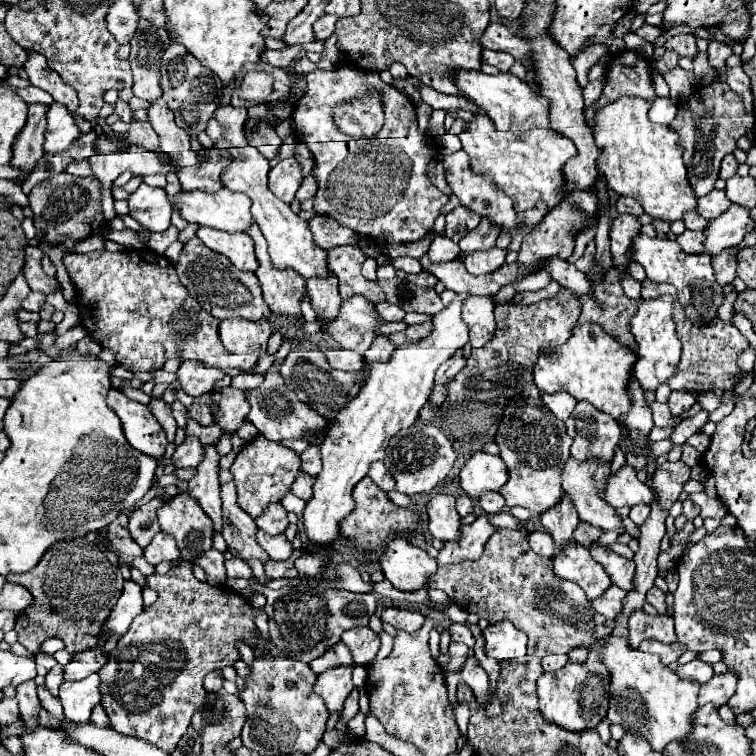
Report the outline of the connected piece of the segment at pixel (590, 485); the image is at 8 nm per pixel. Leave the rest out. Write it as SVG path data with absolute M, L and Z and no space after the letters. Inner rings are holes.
M569 459L563 469L561 469L561 479L563 479L563 489L571 495L577 511L579 511L579 519L587 521L591 525L603 527L607 531L611 529L621 529L621 517L615 513L615 509L605 503L601 499L601 491L603 491L603 483L607 481L607 475L611 473L611 463L599 461L599 459L587 459L587 461L577 461L577 459Z

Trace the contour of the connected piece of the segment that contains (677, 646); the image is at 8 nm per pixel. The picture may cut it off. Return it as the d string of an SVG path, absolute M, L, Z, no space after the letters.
M647 639L641 643L639 647L641 651L651 651L651 653L657 653L661 657L661 663L663 665L669 665L673 661L677 661L681 657L681 653L685 651L685 647L681 643L673 643L673 645L665 645L665 643L659 643L655 639Z

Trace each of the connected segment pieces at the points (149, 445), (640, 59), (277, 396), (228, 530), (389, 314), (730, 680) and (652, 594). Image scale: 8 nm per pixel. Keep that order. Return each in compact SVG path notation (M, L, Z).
M111 389L107 395L107 405L117 413L121 419L123 435L127 443L155 459L161 459L167 447L165 433L147 405L127 399L119 389Z
M623 51L609 61L607 81L603 95L597 103L611 103L617 97L643 97L647 101L655 101L655 89L651 81L649 61L635 51Z
M267 371L265 381L259 387L247 391L247 401L251 405L251 411L247 413L247 421L251 421L259 429L259 433L269 441L301 439L305 433L315 433L327 425L327 419L323 419L307 403L299 401L295 391L285 387L283 375L279 371Z
M235 481L221 483L221 501L223 501L223 539L227 543L227 549L239 559L257 557L265 563L269 555L255 541L257 531L255 521L237 505Z
M375 303L375 313L383 321L401 321L405 317L405 311L401 307L395 307L391 303Z
M725 673L725 675L715 675L711 681L703 683L699 693L699 705L711 703L715 709L719 709L721 705L727 705L727 701L735 693L737 679L739 677L735 673Z
M651 587L649 593L647 593L647 601L649 601L661 615L665 613L667 605L665 605L665 593L663 593L663 591L659 591L657 587Z

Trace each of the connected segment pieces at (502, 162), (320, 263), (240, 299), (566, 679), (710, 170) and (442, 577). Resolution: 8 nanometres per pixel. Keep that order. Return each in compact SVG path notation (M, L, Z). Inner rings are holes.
M475 115L475 119L467 123L465 131L459 133L459 139L463 151L471 159L473 171L489 173L497 187L515 201L515 211L527 211L535 207L537 201L545 201L547 207L553 209L561 201L561 167L577 153L575 145L567 137L559 137L551 129L529 129L523 137L515 137L509 131L495 131L491 119L485 115Z
M225 105L217 109L215 113L219 125L225 129L223 139L231 145L231 163L227 169L221 173L221 183L229 191L239 191L245 193L251 199L251 215L257 221L263 237L269 243L269 255L275 263L277 269L293 269L297 271L303 279L327 275L327 253L315 245L313 235L309 231L307 221L303 221L297 213L291 211L287 203L283 203L279 197L271 195L267 187L267 173L269 173L269 161L251 145L247 145L245 139L245 121L247 121L247 109L235 109L231 105Z
M191 239L183 245L181 259L175 269L181 283L191 293L191 297L195 297L199 305L219 321L233 319L233 317L243 317L251 321L269 317L269 307L267 303L263 303L257 275L251 271L239 271L237 267L233 267L231 261L223 259L223 255L215 255L215 251L207 251L207 247L199 243L199 239Z
M593 649L585 665L569 663L567 667L553 673L543 673L537 679L539 711L543 713L543 717L547 717L549 721L557 723L567 731L583 731L587 727L597 727L599 721L607 715L607 705L609 705L607 683L609 675L603 663L595 659L595 649Z
M721 81L697 85L691 99L679 105L677 117L671 123L671 127L679 135L679 147L683 149L683 161L687 167L689 185L693 187L697 197L703 197L715 189L721 159L733 153L735 141L741 135L745 135L745 131L751 129L753 123L755 119L745 111L741 95L733 93L729 85Z
M497 529L485 543L483 555L477 561L439 567L431 579L429 589L441 589L463 611L475 613L489 623L503 619L527 633L527 653L545 657L549 653L569 653L575 647L591 647L595 639L609 635L615 621L599 615L583 591L553 573L553 561L533 553L527 543L529 531Z

